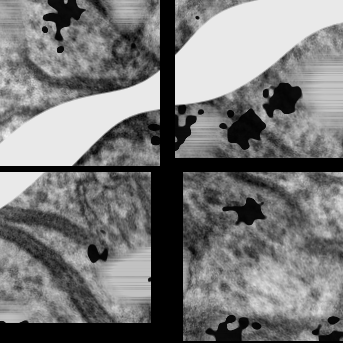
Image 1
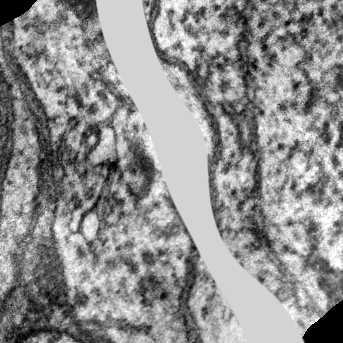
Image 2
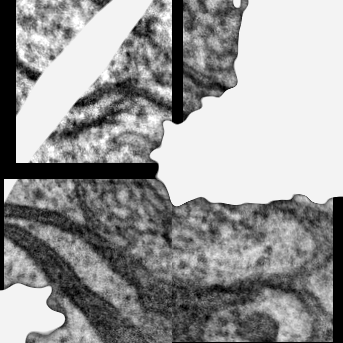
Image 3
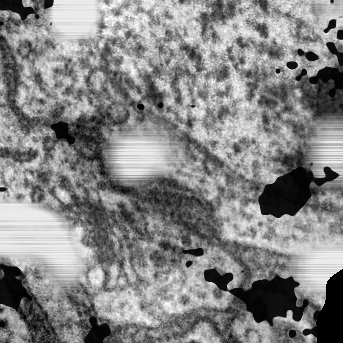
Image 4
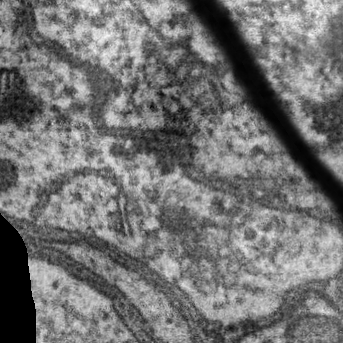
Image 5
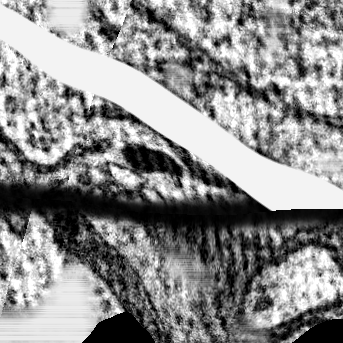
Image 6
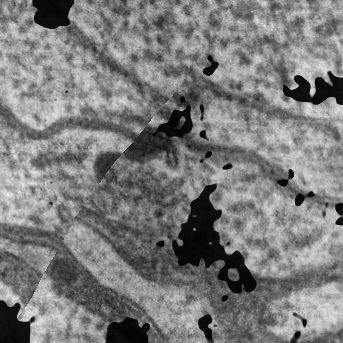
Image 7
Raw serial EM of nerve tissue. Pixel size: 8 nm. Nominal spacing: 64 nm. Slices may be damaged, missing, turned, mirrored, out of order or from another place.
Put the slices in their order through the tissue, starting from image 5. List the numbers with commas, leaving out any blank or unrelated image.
5, 4, 1, 3, 2, 6, 7

